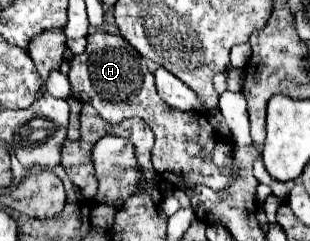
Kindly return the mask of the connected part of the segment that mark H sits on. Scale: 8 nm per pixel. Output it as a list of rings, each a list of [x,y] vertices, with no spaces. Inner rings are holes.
[[[96,29],[94,33],[86,35],[86,39],[86,51],[82,55],[72,57],[70,61],[68,79],[72,85],[72,95],[82,103],[92,105],[98,115],[110,125],[122,123],[128,117],[144,119],[154,129],[156,143],[152,149],[152,163],[164,179],[176,177],[174,183],[178,187],[204,183],[216,193],[224,191],[234,181],[234,177],[220,173],[220,169],[208,161],[208,153],[214,141],[218,139],[216,131],[208,121],[208,115],[182,113],[172,107],[166,107],[166,103],[162,103],[156,93],[154,75],[148,69],[146,61],[122,35]]]

